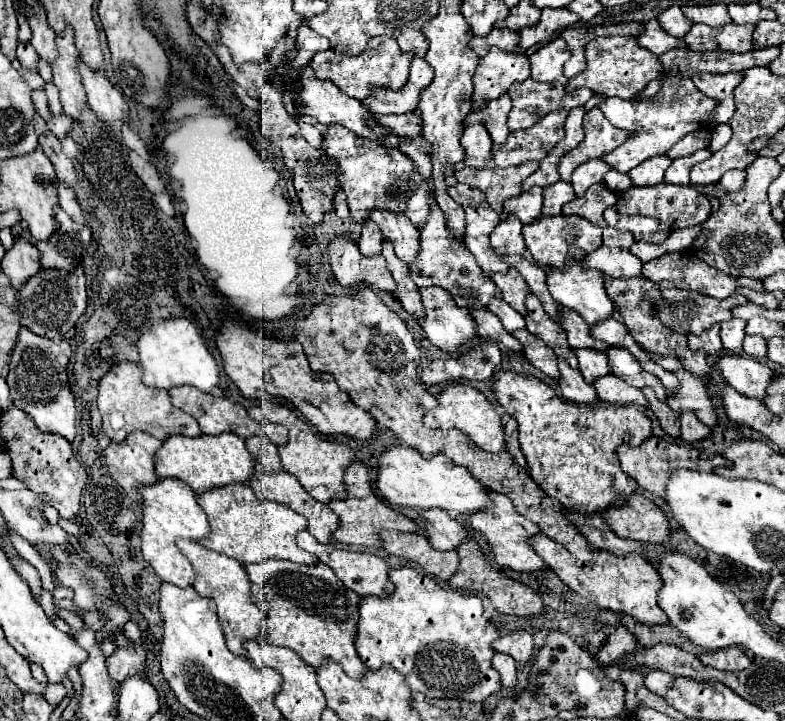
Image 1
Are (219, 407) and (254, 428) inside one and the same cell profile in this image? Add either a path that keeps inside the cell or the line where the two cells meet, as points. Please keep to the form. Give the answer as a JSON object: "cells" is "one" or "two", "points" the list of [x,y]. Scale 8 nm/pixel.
{"cells":"one","points":[[237,421]]}

